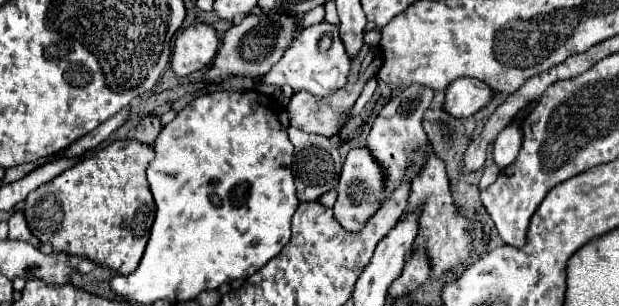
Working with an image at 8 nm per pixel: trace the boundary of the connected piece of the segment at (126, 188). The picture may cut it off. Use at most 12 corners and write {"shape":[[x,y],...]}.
{"shape":[[113,141],[25,199],[55,253],[137,269],[153,147]]}

